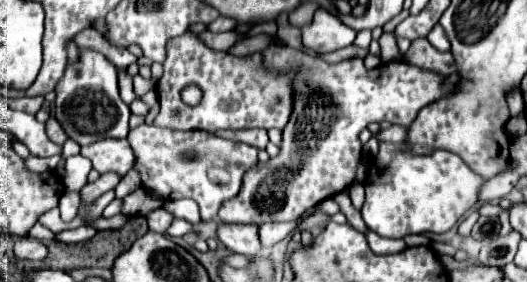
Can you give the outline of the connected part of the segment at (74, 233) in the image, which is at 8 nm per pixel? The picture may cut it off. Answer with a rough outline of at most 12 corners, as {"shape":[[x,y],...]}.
{"shape":[[89,225],[56,235],[64,243],[88,241],[97,231]]}

